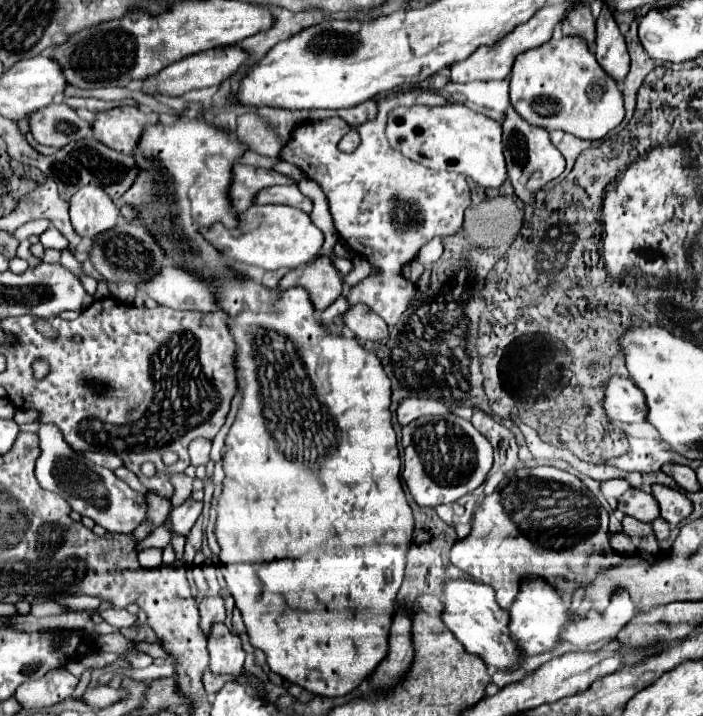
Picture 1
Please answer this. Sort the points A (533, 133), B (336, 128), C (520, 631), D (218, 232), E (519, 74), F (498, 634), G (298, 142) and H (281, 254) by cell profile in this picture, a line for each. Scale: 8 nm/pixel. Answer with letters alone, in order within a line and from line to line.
A
B G
C
D H
E
F

